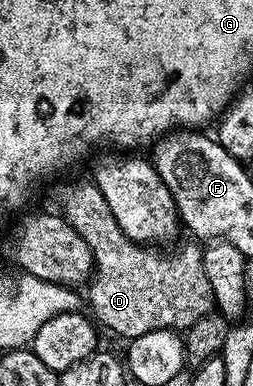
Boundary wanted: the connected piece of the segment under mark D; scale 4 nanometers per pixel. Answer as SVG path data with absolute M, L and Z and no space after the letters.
M92 179L70 182L60 193L60 205L64 220L72 224L78 235L82 235L92 252L94 268L86 290L88 289L88 301L92 304L91 316L101 326L104 324L110 332L117 333L123 339L131 339L155 329L187 331L191 325L198 323L198 319L213 312L216 300L210 289L210 279L206 279L206 267L199 244L184 245L177 253L167 257L164 253L155 253L152 250L155 248L147 244L131 241L118 227L110 211L110 203L106 203L102 191Z

